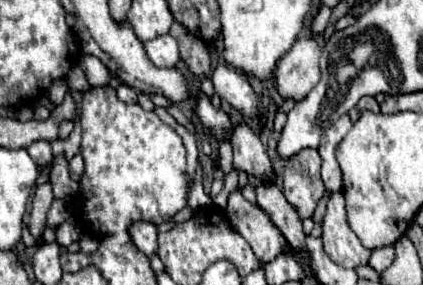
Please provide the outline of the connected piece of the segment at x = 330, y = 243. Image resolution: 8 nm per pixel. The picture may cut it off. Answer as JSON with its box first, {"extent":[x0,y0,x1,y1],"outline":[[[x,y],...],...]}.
{"extent":[323,192,371,268],"outline":[[[331,192],[329,194],[329,200],[327,200],[327,212],[325,212],[325,218],[323,218],[323,246],[325,246],[325,252],[329,254],[329,258],[333,262],[337,262],[339,266],[343,268],[357,268],[359,264],[367,264],[369,256],[371,256],[371,250],[367,250],[359,238],[351,232],[351,228],[347,226],[347,220],[345,220],[345,200],[343,200],[343,194],[341,192]]]}

